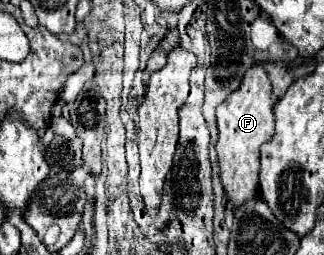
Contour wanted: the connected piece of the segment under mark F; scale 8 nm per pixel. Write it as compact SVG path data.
M256 63L244 77L240 89L232 93L218 109L218 163L220 181L226 193L226 201L238 209L258 193L260 173L260 147L274 135L274 111L272 111L272 87L262 63Z

